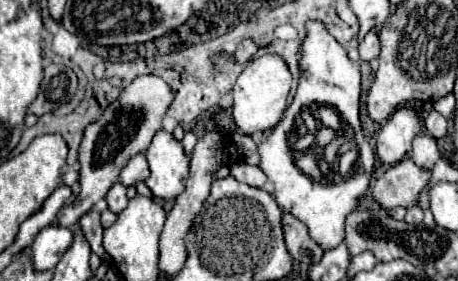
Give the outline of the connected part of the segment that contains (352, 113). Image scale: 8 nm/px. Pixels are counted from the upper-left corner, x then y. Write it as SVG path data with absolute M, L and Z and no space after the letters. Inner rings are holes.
M309 21L307 37L303 41L301 57L301 79L293 103L283 113L283 119L273 127L271 135L259 145L259 167L267 179L275 185L277 203L283 211L293 213L309 229L309 237L323 249L335 249L343 241L343 225L347 215L355 209L359 197L367 193L367 185L375 171L375 151L367 143L361 129L359 103L361 96L360 65L351 63L347 51L331 37L323 23ZM303 107L329 107L339 117L339 129L335 131L333 143L325 147L321 177L315 179L303 173L291 155L287 135L293 129L295 117ZM335 143L341 143L335 151Z

